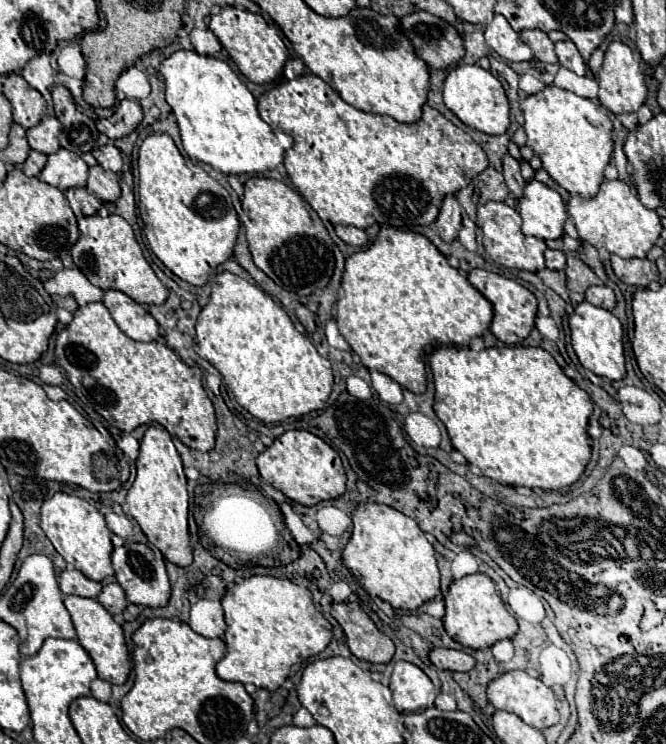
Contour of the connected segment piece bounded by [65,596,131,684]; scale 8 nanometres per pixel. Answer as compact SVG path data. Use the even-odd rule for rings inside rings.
M65 596L65 608L69 610L71 618L73 618L73 626L75 626L76 639L91 656L95 668L97 668L97 676L101 680L107 680L111 684L125 684L125 680L129 678L131 672L131 660L127 646L125 646L125 638L123 638L123 630L121 626L111 618L111 614L93 598L83 598L83 596Z

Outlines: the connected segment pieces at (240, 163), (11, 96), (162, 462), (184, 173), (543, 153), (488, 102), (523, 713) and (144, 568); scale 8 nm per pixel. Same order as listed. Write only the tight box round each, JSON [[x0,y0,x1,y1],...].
[[161,50,293,174],[3,74,47,128],[125,423,193,566],[138,134,239,286],[521,86,613,198],[443,64,509,134],[487,670,559,728],[113,542,171,608]]

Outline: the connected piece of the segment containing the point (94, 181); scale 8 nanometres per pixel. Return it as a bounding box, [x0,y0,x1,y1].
[87,166,121,202]

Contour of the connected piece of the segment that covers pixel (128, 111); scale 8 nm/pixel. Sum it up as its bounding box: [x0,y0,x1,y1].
[99,98,143,140]

